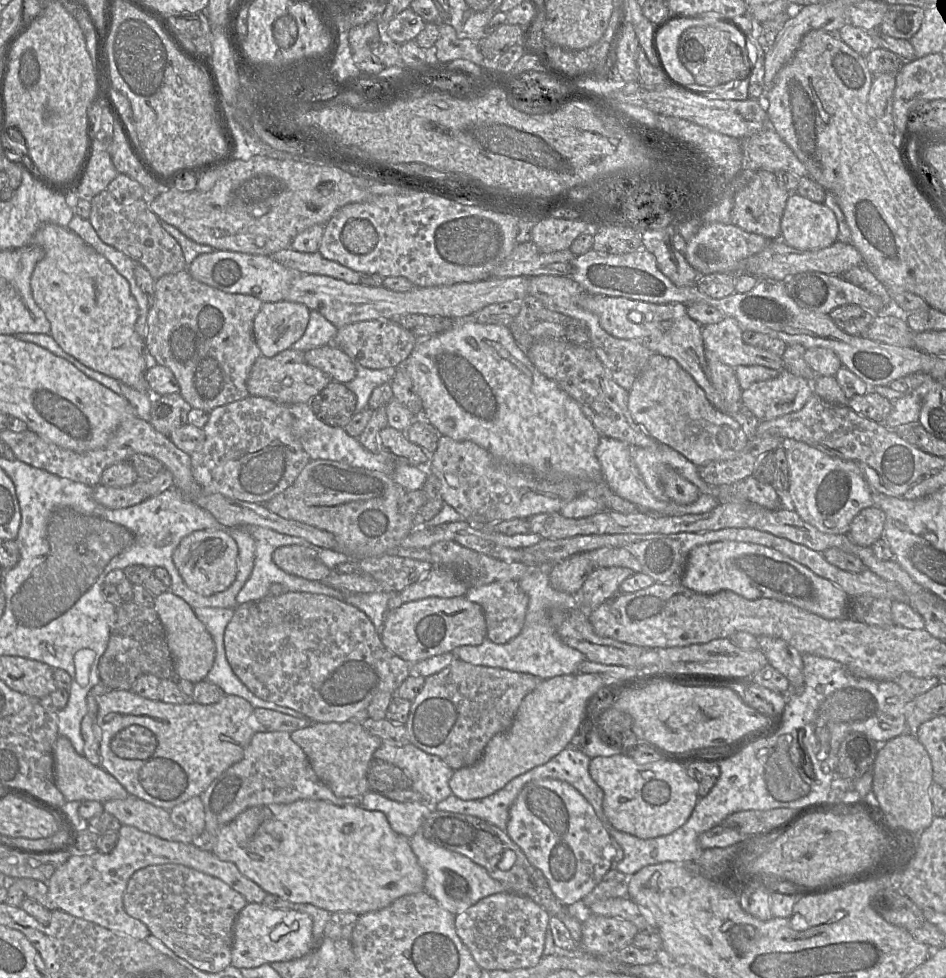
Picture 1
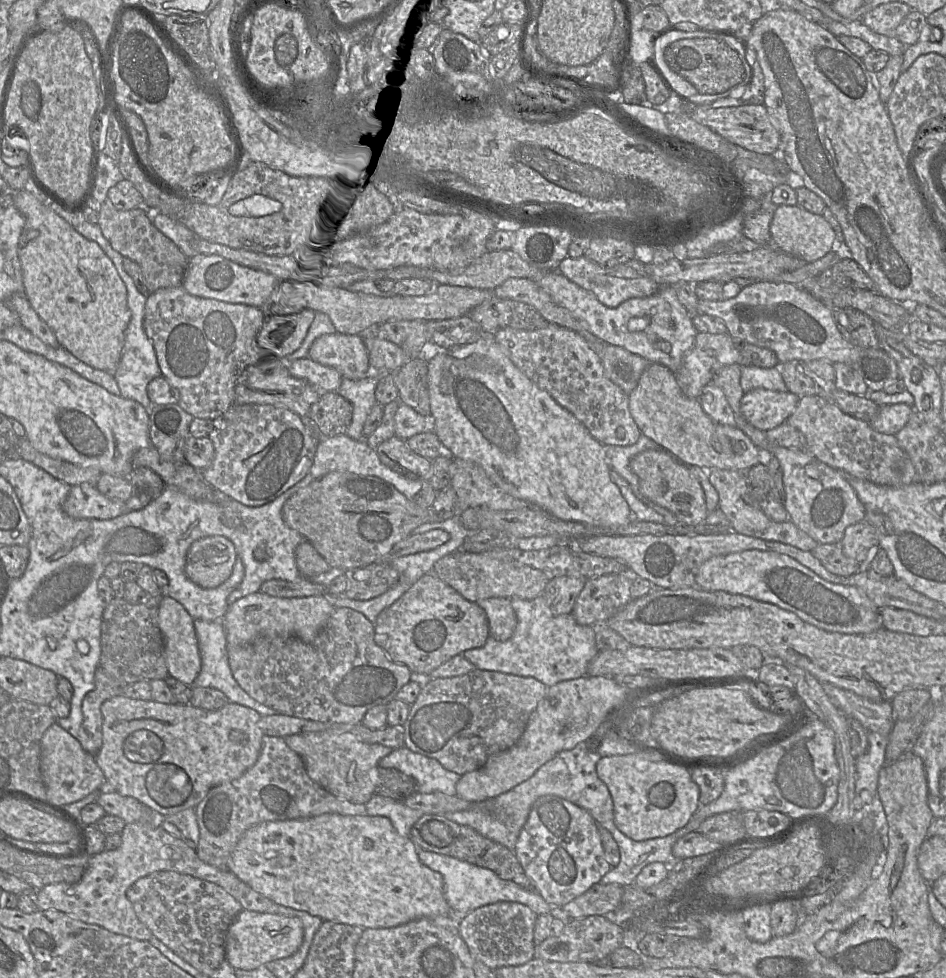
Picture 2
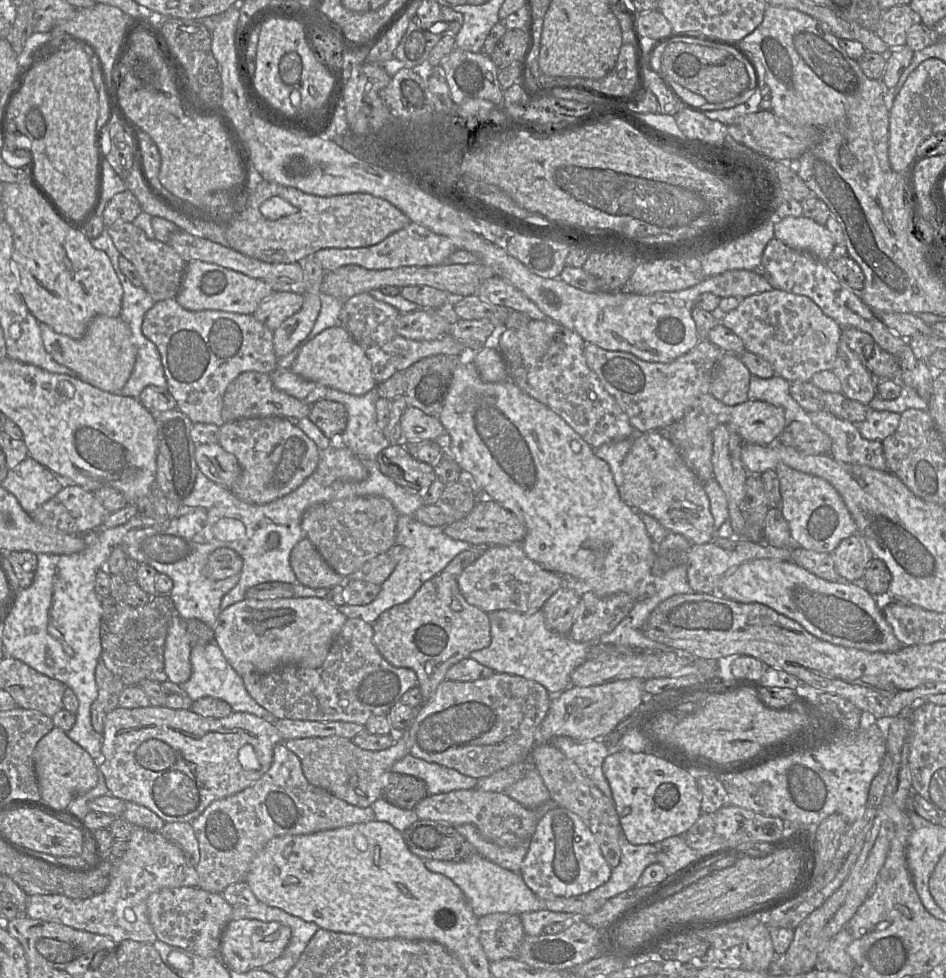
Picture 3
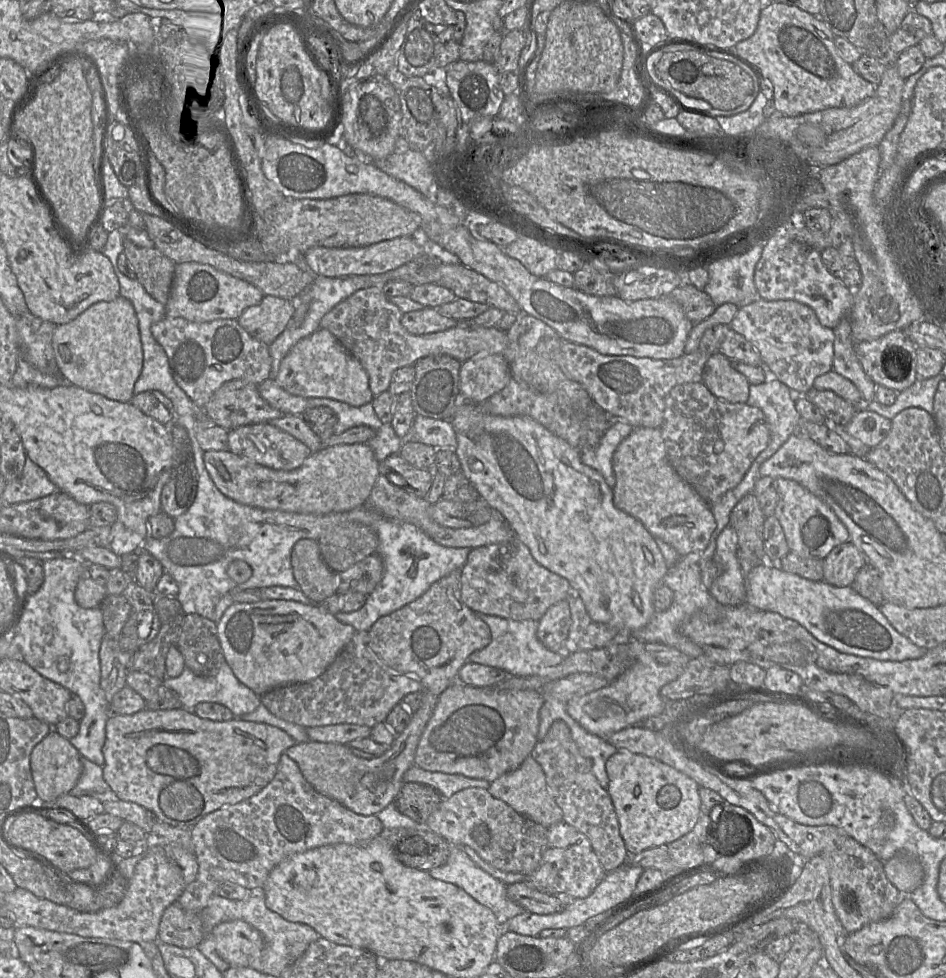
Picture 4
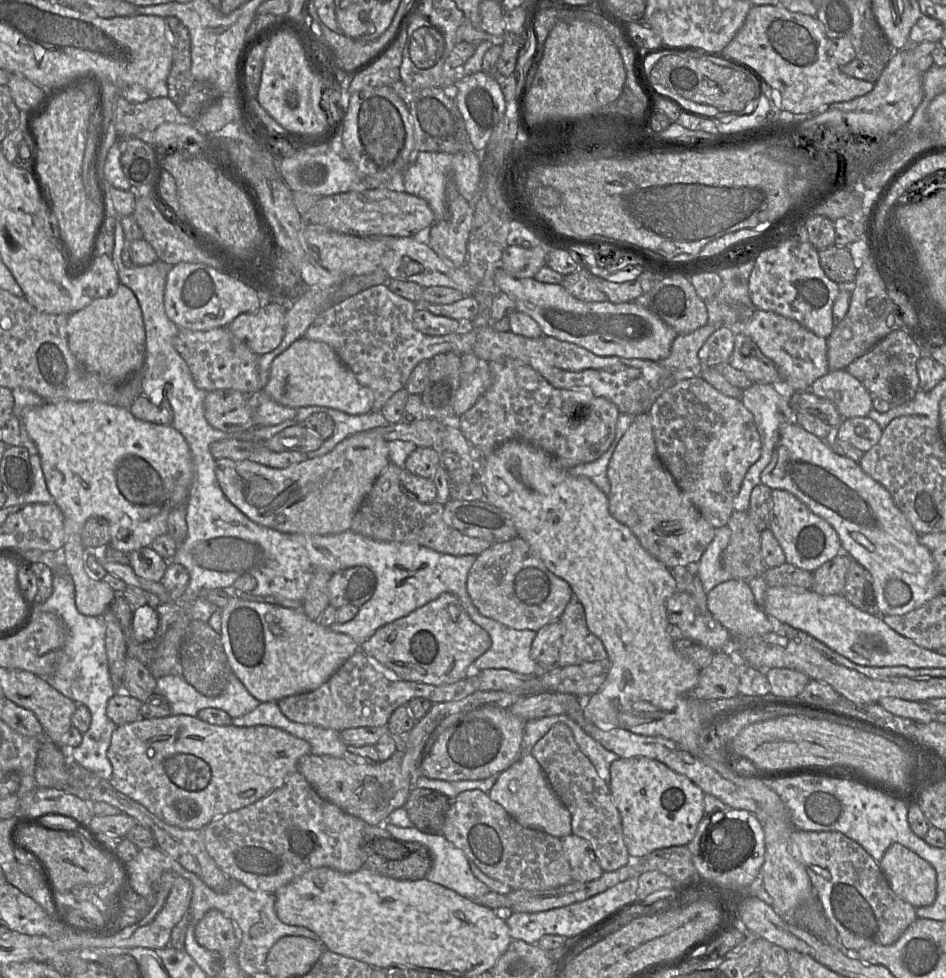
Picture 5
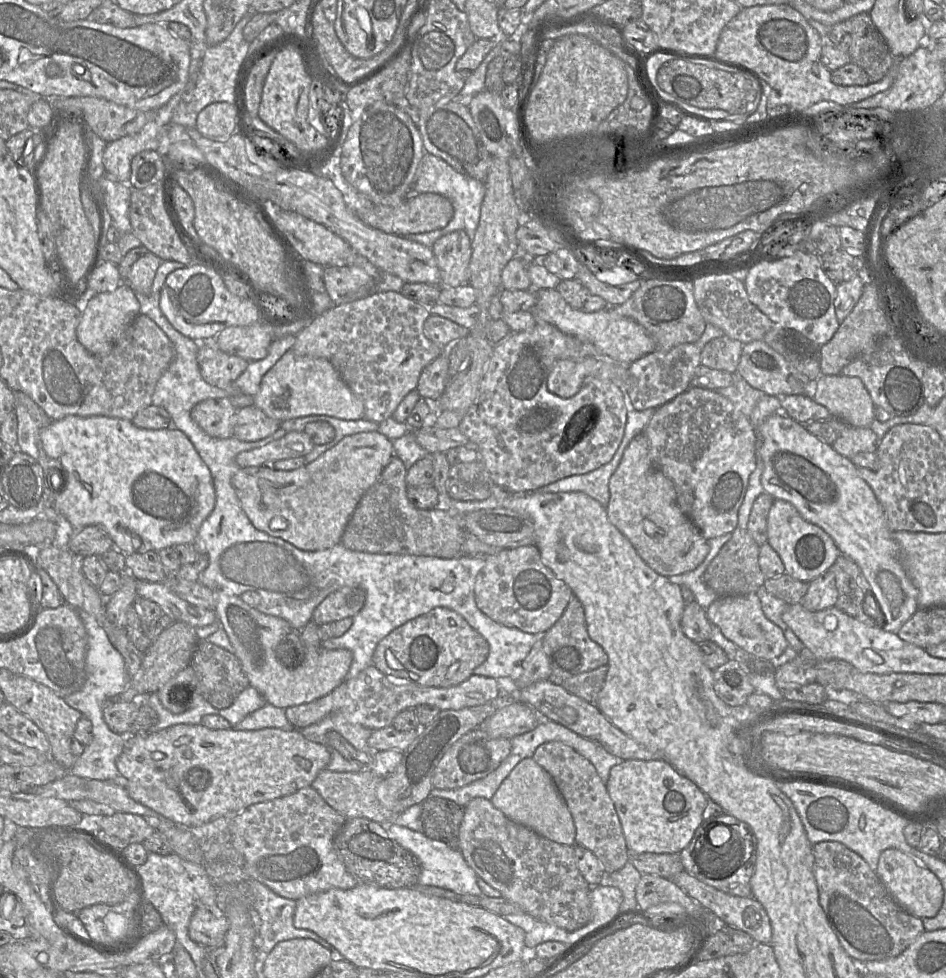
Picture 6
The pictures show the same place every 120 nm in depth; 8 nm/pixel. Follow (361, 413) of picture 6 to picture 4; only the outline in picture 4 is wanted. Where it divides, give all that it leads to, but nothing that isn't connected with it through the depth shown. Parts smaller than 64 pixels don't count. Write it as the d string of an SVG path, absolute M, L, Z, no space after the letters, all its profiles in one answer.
M319 328L301 339L285 355L275 378L292 395L304 398L329 398L360 407L373 401L369 378L359 360L327 329Z

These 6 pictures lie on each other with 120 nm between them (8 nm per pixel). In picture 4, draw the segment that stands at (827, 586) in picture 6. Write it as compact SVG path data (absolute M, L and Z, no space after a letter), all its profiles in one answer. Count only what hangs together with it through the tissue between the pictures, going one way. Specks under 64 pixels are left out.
M847 541L835 547L824 559L823 581L835 587L851 586L866 563L862 552L851 541Z

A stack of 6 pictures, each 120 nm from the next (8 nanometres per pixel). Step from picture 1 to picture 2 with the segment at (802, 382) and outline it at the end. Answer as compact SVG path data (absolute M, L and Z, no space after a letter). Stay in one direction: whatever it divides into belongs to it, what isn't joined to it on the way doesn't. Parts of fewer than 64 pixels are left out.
M757 388L744 394L740 410L749 424L767 432L787 421L794 413L799 399L789 391Z

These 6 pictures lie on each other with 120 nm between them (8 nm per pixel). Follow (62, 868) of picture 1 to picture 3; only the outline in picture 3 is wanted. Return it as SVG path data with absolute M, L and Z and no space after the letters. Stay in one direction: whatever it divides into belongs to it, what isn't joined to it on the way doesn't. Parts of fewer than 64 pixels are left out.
M134 827L128 838L128 850L120 859L112 859L110 883L100 894L86 899L71 899L60 894L29 896L24 914L32 919L57 922L77 930L110 936L115 942L134 940L154 944L157 936L151 926L147 907L148 897L163 888L198 887L199 876L183 851L160 832Z

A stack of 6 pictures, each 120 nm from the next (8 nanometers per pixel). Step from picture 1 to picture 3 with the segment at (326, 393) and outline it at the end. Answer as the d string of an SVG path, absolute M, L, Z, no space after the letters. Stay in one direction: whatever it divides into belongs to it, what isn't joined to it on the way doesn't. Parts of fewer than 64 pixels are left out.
M320 399L312 404L307 418L333 442L342 434L347 425L345 407L341 403L326 399Z

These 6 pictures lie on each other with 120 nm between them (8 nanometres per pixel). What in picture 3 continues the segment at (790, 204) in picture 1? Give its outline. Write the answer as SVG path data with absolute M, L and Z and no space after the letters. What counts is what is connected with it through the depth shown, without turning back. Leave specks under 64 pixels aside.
M805 216L784 217L774 226L774 237L789 247L808 251L821 261L830 258L835 242L830 231Z

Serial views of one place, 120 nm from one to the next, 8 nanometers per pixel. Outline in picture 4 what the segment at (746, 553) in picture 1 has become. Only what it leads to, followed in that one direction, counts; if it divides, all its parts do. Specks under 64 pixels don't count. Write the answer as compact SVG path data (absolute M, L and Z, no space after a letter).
M766 561L751 569L745 577L745 588L747 606L761 611L775 612L784 618L796 621L818 641L841 653L880 661L903 661L920 658L928 651L899 634L881 613L879 607L860 596L851 586L835 587L824 581L810 581L787 573L777 567L777 564Z

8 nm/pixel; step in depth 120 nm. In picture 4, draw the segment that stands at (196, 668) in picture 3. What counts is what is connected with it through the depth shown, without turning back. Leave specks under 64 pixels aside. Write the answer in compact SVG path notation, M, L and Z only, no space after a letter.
M224 662L217 674L213 676L198 676L185 667L182 674L176 678L165 677L162 685L174 690L181 701L182 708L193 710L199 703L213 702L226 706L235 717L252 713L261 704L261 696L241 683L227 662Z

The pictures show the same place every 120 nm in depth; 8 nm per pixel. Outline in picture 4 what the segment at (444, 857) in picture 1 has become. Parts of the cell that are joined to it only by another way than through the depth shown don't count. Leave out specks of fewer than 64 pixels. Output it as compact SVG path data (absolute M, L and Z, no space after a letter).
M451 846L451 854L447 862L430 869L428 873L435 879L451 883L462 888L478 903L490 909L494 913L500 925L506 925L511 918L525 912L524 908L507 897L508 886L479 868L460 846Z

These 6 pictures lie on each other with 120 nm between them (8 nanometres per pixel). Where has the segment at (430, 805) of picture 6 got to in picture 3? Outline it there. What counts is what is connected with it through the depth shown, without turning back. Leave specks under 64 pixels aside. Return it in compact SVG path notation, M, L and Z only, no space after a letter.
M390 771L385 778L382 796L398 808L412 810L429 793L422 779Z

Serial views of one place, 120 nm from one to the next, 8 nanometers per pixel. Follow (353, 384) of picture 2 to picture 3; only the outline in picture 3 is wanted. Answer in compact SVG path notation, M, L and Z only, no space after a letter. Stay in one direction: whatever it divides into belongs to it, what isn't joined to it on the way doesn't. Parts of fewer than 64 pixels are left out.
M329 388L324 398L341 403L347 411L347 425L337 438L337 444L368 460L376 460L383 449L392 445L385 438L383 429L377 425L375 405L378 398L376 388L362 396Z

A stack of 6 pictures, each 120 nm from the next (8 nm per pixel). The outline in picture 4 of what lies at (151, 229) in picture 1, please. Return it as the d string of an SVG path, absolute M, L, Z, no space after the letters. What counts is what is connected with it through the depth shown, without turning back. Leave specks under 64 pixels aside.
M123 236L123 252L132 264L136 279L155 300L166 305L176 263L156 247L139 247Z

